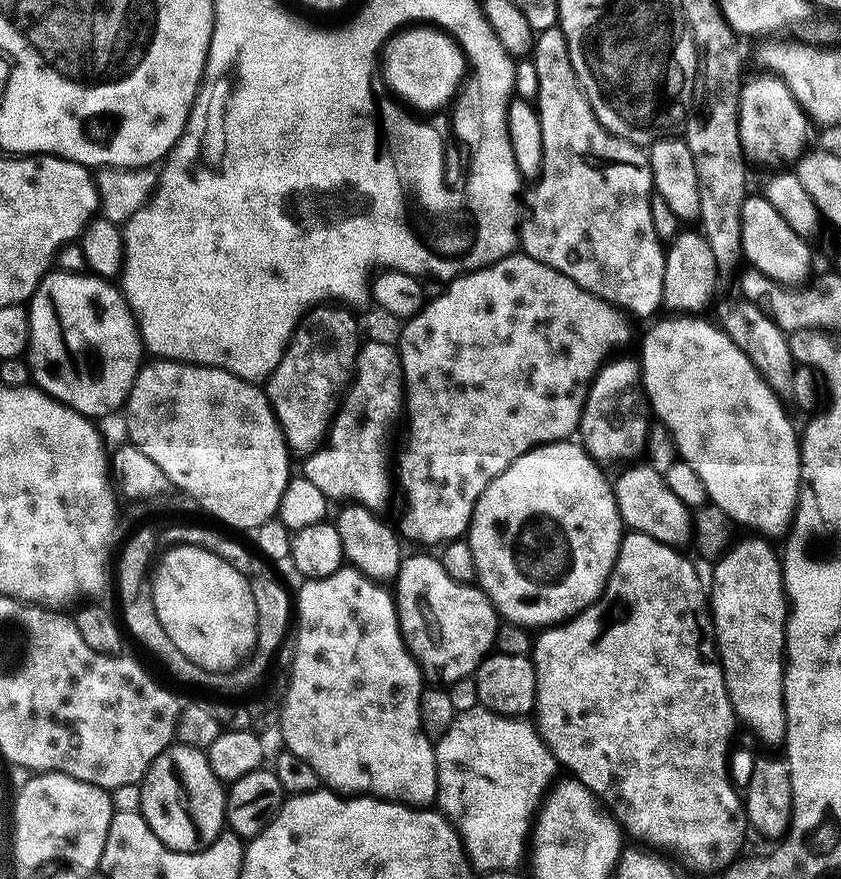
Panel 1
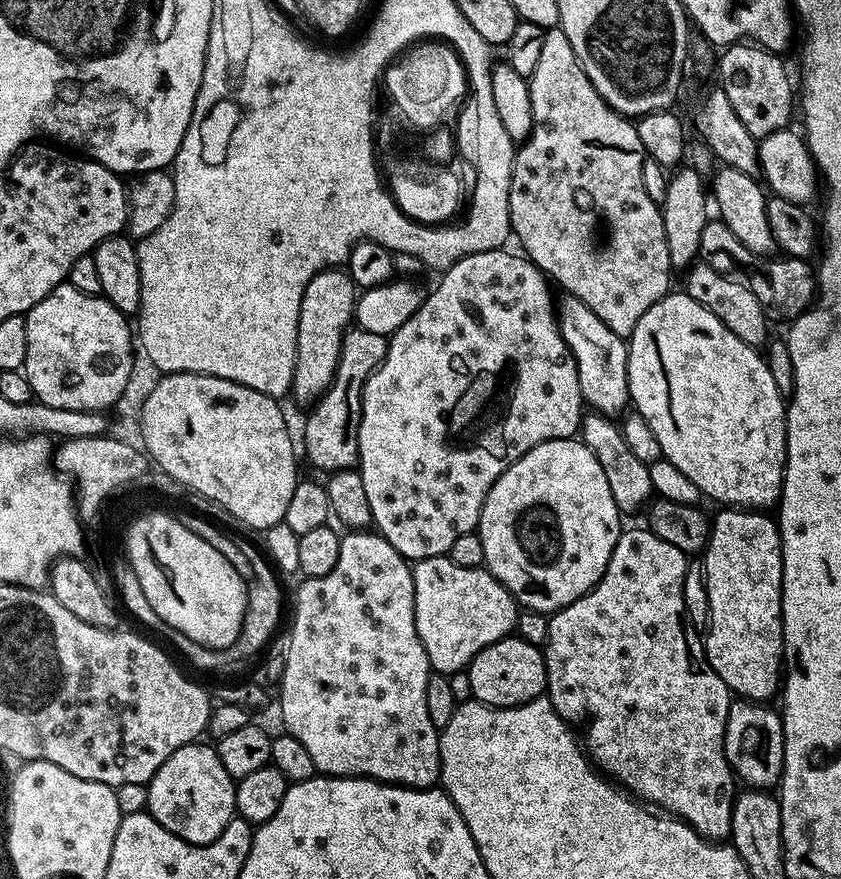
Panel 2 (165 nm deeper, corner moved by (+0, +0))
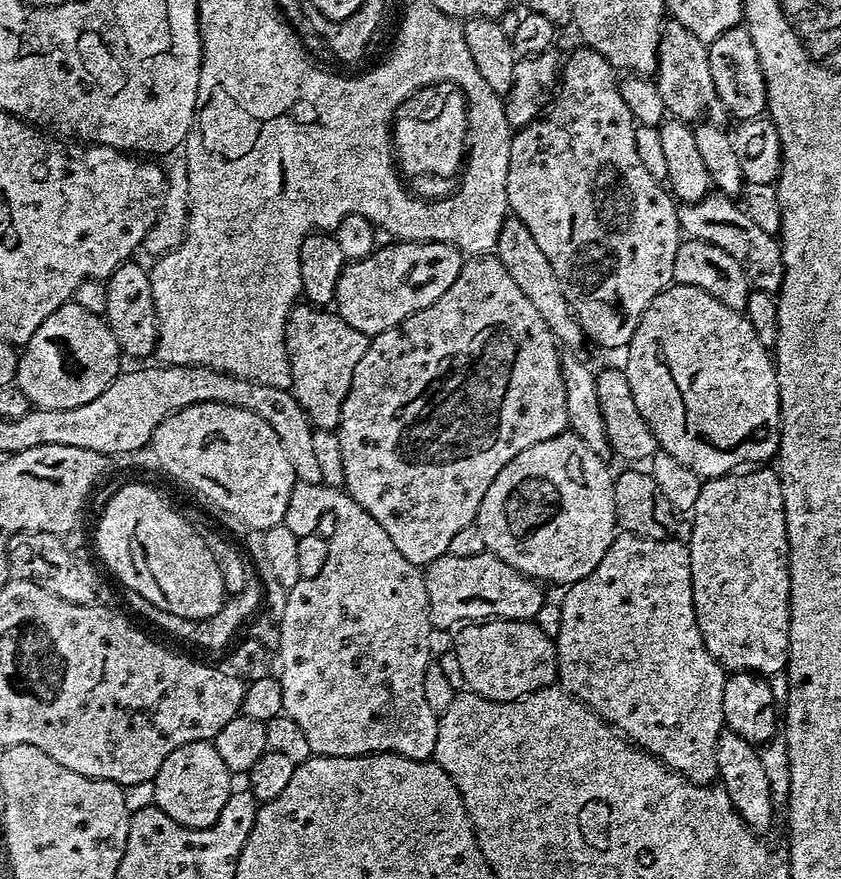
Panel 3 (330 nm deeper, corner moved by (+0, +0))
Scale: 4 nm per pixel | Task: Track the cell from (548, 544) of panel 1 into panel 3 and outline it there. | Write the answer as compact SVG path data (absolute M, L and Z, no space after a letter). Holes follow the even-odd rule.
M567 430L554 438L546 438L546 442L538 442L538 446L530 446L530 450L522 450L522 454L518 454L518 458L514 458L508 463L500 471L498 478L494 478L494 482L490 482L490 490L486 490L486 498L482 498L482 506L478 506L475 525L482 530L482 542L485 549L493 556L502 558L502 562L514 566L514 570L518 570L522 575L529 576L531 580L537 582L549 580L552 584L571 586L577 584L579 580L584 580L592 573L594 566L598 566L598 562L602 562L606 550L610 550L612 541L618 535L616 515L614 514L614 486L612 485L614 476L611 471L608 473L608 468L604 464L607 464L605 457L594 454L594 450L590 450L590 446L586 446L586 442L582 442L582 438L578 438Z

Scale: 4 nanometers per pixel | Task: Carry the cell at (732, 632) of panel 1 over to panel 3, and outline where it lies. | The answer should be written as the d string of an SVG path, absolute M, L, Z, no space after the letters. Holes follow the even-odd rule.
M756 466L726 476L713 476L700 485L690 519L692 533L686 536L690 554L692 597L698 630L706 650L729 673L754 672L771 678L788 667L790 638L790 570L788 535L782 502L780 473L772 466Z

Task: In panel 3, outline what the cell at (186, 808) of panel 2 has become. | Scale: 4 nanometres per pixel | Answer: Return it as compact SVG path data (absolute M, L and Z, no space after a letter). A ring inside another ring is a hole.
M199 740L186 746L178 746L158 770L154 786L155 807L161 808L166 815L174 818L187 828L208 828L216 824L222 814L222 806L234 791L233 773L228 771L226 762L218 755L215 743Z

